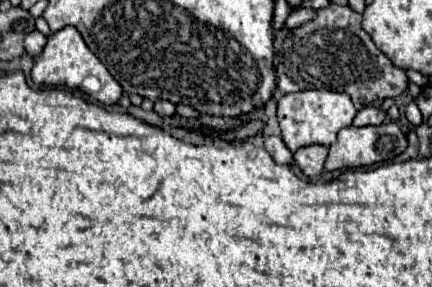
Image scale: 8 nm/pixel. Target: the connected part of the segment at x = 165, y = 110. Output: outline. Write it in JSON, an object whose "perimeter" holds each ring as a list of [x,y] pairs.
{"perimeter":[[[163,100],[154,103],[154,111],[163,117],[173,117],[177,114],[176,106],[169,101]]]}

